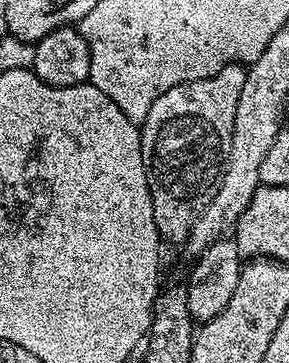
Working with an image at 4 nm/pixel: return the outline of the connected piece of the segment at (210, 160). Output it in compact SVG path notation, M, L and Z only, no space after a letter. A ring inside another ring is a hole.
M231 64L204 80L176 84L176 88L168 88L168 92L164 92L164 96L160 96L156 104L148 108L148 116L140 123L142 163L146 169L154 223L163 243L185 243L186 237L192 232L192 224L196 224L200 212L204 212L218 188L226 153L232 144L232 120L236 120L236 100L240 100L240 88L244 88L246 72L245 65Z

